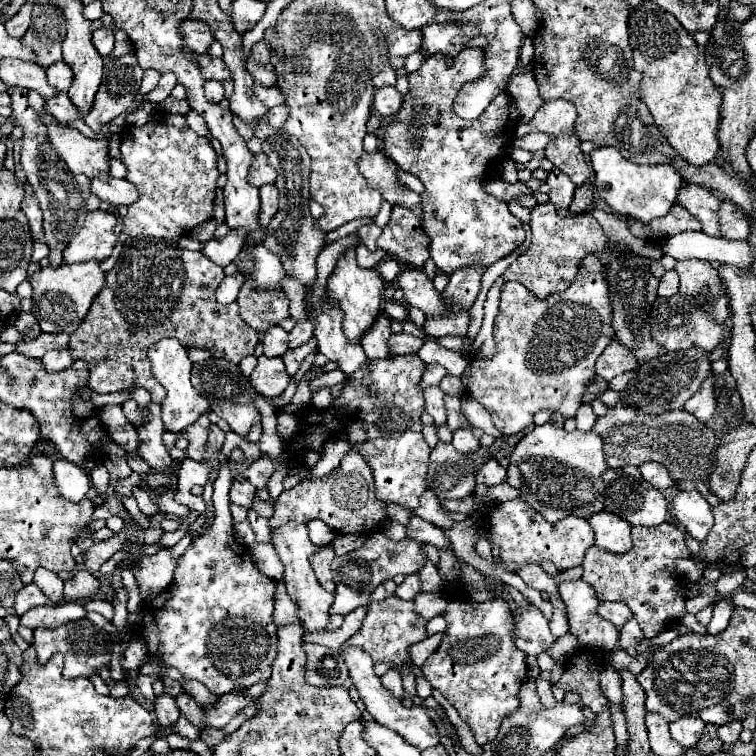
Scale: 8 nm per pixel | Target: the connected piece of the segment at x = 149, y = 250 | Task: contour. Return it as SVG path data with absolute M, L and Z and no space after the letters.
M141 241L123 247L115 267L105 277L105 289L95 297L83 323L71 333L71 355L89 363L89 387L97 393L113 393L127 387L143 387L151 393L155 403L165 399L165 389L155 381L147 351L161 339L175 337L183 347L199 347L211 353L219 351L219 357L239 363L243 357L253 355L257 345L257 331L251 329L241 317L235 303L223 305L215 299L215 289L223 281L223 267L209 261L201 251L181 249L175 241Z

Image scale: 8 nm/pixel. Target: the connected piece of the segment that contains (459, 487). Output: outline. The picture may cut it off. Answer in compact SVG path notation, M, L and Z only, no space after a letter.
M439 441L429 457L427 487L441 499L463 499L475 491L477 471L491 459L487 447L471 453L459 453L451 443Z

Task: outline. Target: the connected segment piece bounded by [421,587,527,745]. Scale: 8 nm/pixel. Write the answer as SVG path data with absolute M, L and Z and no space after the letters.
M460 587L445 594L449 601L443 615L447 621L447 637L425 661L421 671L433 689L439 689L471 727L475 741L485 745L495 739L503 717L517 709L517 693L527 677L527 663L525 653L517 649L509 637L513 631L513 615L507 601L497 597L473 607L463 594Z

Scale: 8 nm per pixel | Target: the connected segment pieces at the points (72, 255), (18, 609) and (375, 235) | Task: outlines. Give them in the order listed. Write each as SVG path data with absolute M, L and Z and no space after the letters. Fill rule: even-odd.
M89 211L81 231L69 241L63 251L65 263L85 263L85 261L103 261L111 255L117 235L113 231L117 217L109 211Z
M29 583L29 585L25 585L19 593L17 593L17 597L15 597L15 613L17 615L23 615L25 611L29 611L29 609L33 609L33 607L39 607L39 605L63 605L63 603L67 603L67 599L59 599L59 601L51 601L49 597L45 597L41 591L39 591L39 587L37 585L33 585L33 583Z
M365 225L365 227L361 227L357 233L361 235L361 243L363 243L369 251L377 251L377 249L379 249L379 247L377 247L377 239L379 239L379 235L381 235L381 229L379 229L377 225Z

